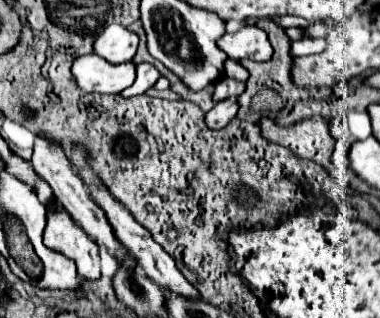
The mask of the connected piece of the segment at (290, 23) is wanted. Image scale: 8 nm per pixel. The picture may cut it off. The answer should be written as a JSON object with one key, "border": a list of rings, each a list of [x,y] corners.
{"border":[[[280,16],[276,22],[279,26],[288,28],[288,27],[298,27],[304,28],[306,26],[312,25],[315,22],[307,21],[304,18],[298,16]]]}

